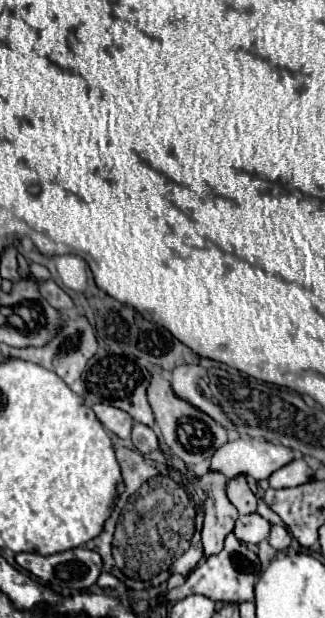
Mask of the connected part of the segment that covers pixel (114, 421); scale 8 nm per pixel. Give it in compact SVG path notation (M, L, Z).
M95 404L93 412L103 422L103 426L107 430L111 430L113 434L117 434L119 438L129 438L131 436L133 418L125 410L119 410L119 408L107 406L107 404Z

